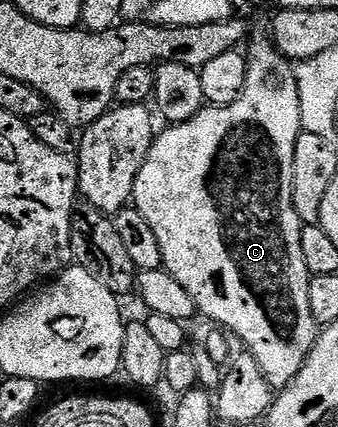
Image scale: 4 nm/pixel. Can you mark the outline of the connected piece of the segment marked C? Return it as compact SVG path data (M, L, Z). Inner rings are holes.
M253 32L250 37L252 50L247 50L248 70L244 90L238 99L229 105L205 104L202 109L185 122L169 124L165 133L155 134L150 151L144 157L142 167L136 176L132 201L134 208L150 223L154 235L158 235L158 247L162 258L163 268L168 274L192 296L197 310L210 322L223 327L228 333L237 333L247 352L252 354L264 377L273 390L285 390L295 376L298 377L304 368L311 349L315 345L318 334L318 324L311 314L310 287L311 280L306 259L302 259L302 222L298 211L294 211L294 195L292 194L292 180L294 179L294 143L298 143L298 135L302 131L300 124L300 100L298 99L298 79L296 70L290 64L289 58L282 56L279 49L270 40L269 34Z

